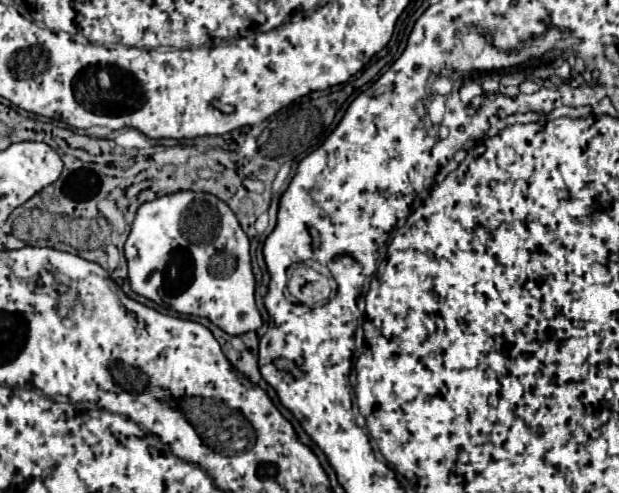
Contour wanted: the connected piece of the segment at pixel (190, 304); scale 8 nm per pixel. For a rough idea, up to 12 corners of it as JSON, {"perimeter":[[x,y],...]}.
{"perimeter":[[213,194],[139,206],[131,290],[261,326],[249,238]]}

